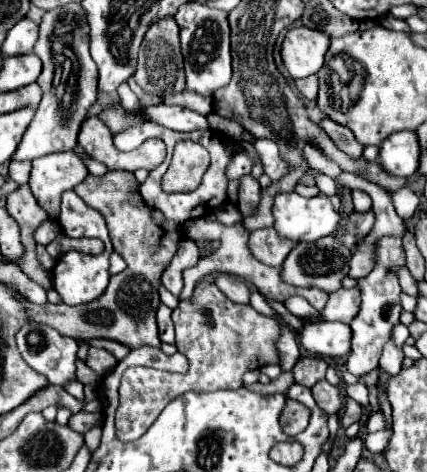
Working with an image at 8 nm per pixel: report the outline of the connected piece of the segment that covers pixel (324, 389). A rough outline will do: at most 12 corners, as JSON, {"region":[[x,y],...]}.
{"region":[[326,380],[312,386],[312,394],[328,414],[340,410],[338,388]]}

